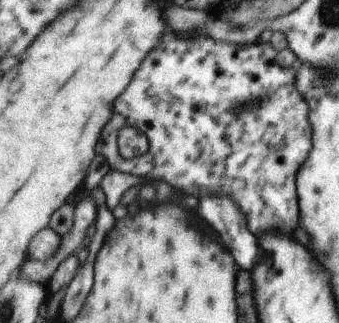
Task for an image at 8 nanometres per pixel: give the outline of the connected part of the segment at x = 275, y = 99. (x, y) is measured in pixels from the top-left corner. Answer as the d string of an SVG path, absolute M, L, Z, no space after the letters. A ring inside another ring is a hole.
M172 31L166 33L164 41L146 57L124 97L116 101L116 117L104 129L98 153L104 155L112 170L146 177L149 181L162 179L186 195L204 197L216 193L234 197L248 215L252 233L274 227L292 231L298 227L300 215L296 177L312 149L312 125L308 103L296 89L294 69L282 69L277 57L272 45L259 40L248 45L232 45L210 37L198 43L178 39ZM122 125L138 128L147 135L149 148L144 155L125 158L120 148Z

